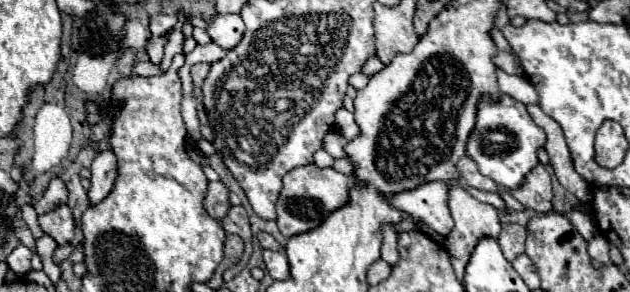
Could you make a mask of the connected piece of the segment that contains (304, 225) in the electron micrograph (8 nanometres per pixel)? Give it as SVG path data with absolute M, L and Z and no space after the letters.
M315 164L299 166L283 178L283 190L277 202L277 224L285 238L315 230L331 212L343 208L349 200L349 190L359 184L355 176L339 174L333 168L319 168Z

